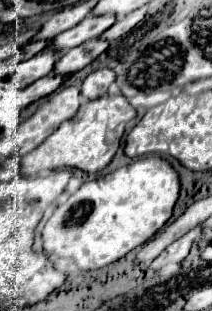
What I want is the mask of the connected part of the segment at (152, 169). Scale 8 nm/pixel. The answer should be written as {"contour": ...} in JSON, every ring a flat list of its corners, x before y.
{"contour":[[142,157,100,179,86,181,46,221,44,251,72,259,82,271,102,269,146,243,170,219,178,191,178,173,160,157]]}

